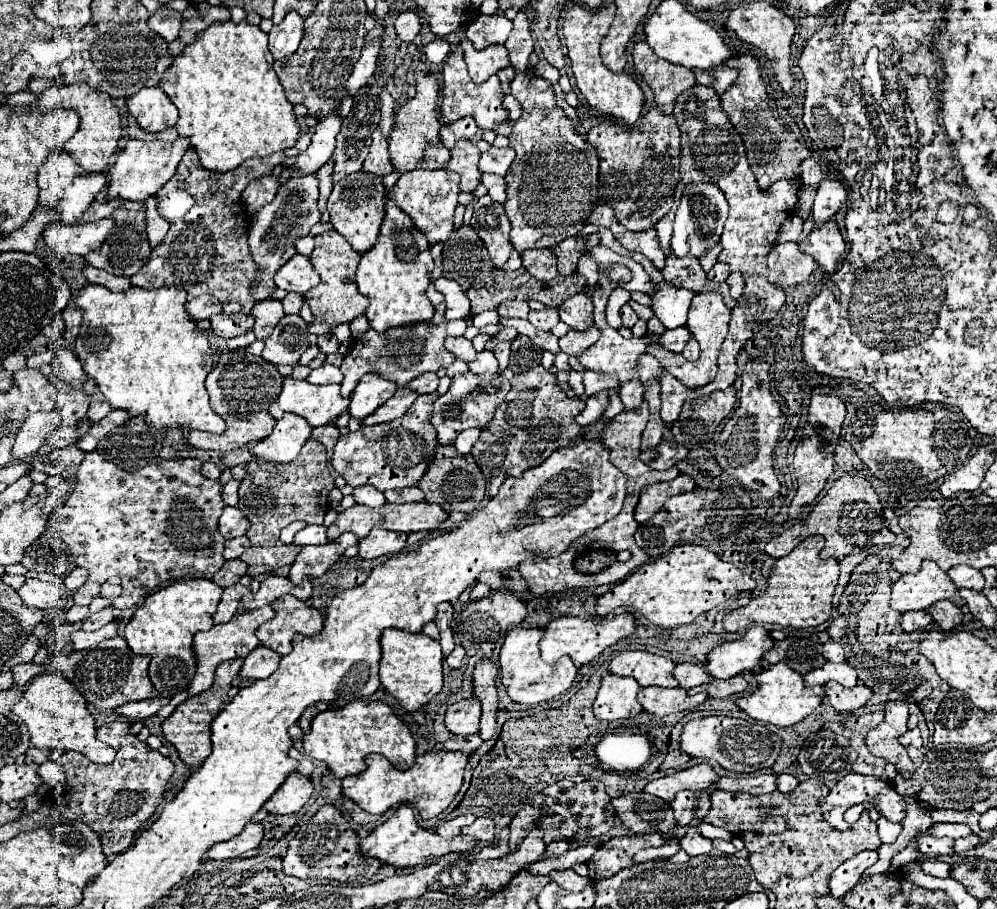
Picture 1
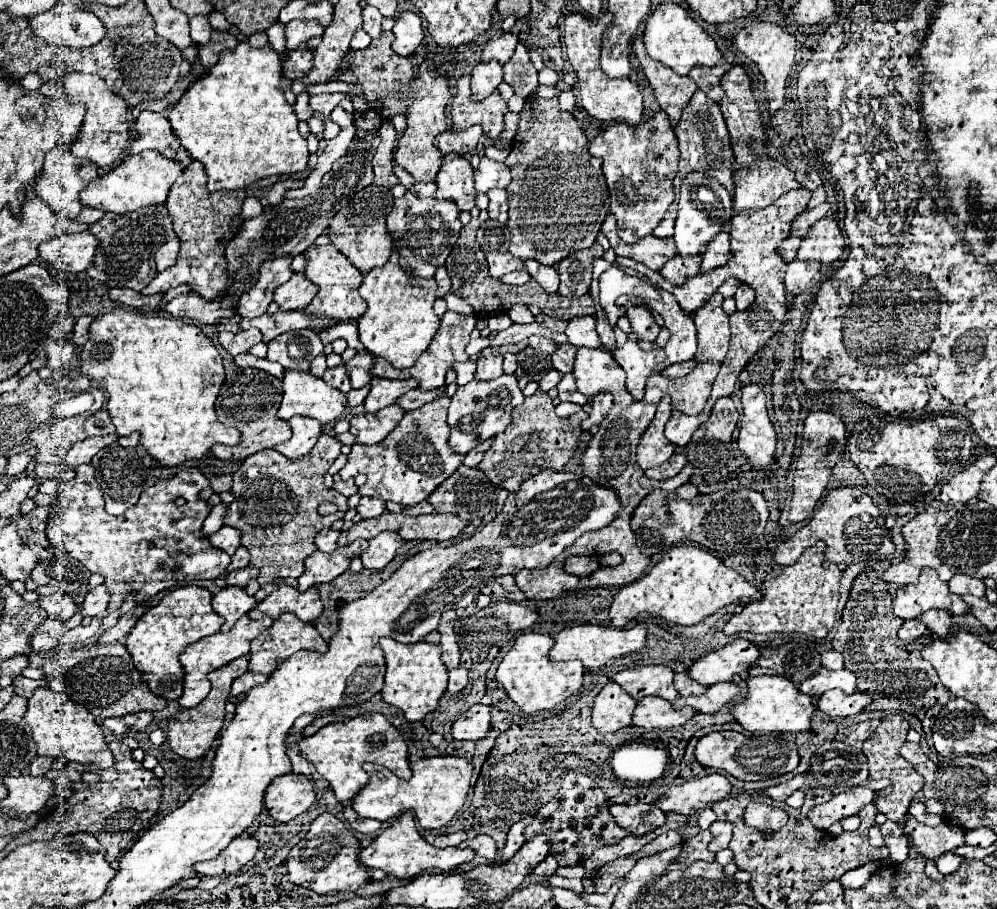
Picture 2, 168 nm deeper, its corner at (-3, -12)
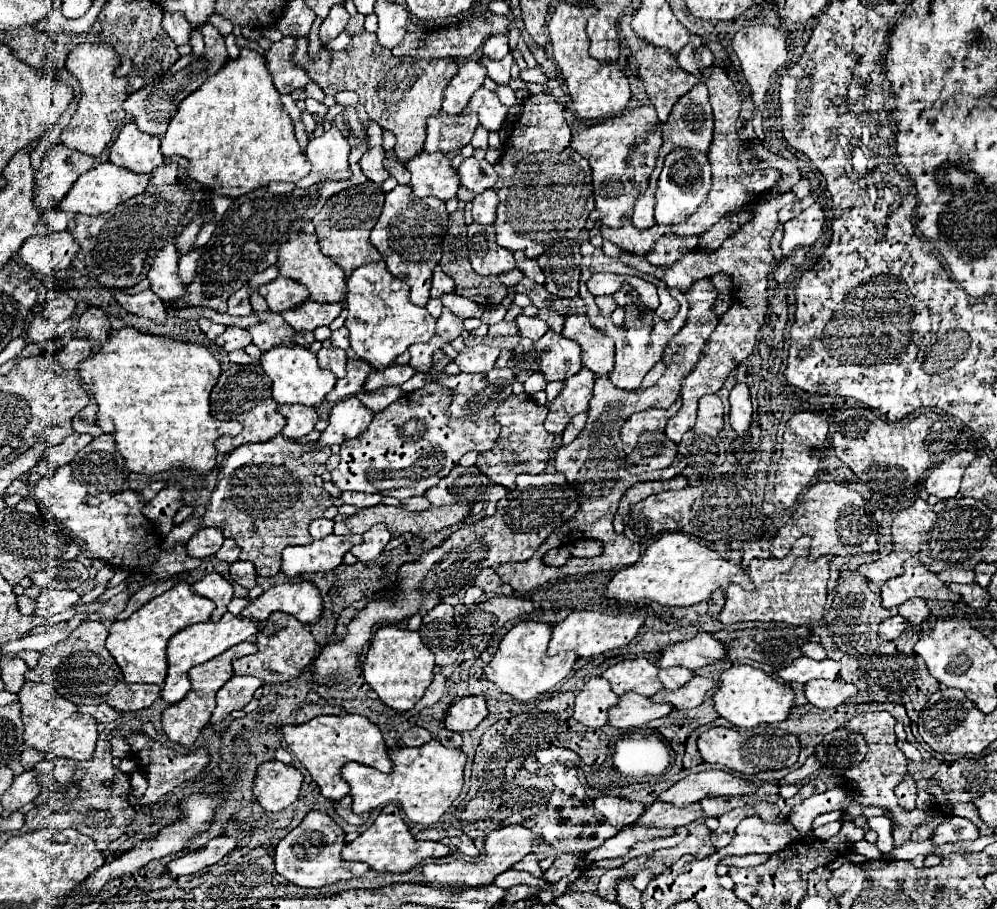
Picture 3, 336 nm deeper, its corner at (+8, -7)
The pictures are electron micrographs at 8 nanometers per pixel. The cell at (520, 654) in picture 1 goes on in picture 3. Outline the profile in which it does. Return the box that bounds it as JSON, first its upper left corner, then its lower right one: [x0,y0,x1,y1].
[484,621,576,697]

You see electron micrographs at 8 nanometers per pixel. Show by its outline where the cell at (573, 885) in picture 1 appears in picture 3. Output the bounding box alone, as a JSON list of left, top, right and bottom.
[544,855,582,883]

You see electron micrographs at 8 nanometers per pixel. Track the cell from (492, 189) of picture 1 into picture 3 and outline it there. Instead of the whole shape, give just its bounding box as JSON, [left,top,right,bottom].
[472,189,498,223]

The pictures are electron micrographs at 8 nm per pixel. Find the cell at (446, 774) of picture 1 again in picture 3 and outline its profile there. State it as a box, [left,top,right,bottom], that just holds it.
[342,739,466,825]

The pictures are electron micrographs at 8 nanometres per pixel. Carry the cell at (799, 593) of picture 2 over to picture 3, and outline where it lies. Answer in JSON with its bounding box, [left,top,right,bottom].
[718,555,828,625]

